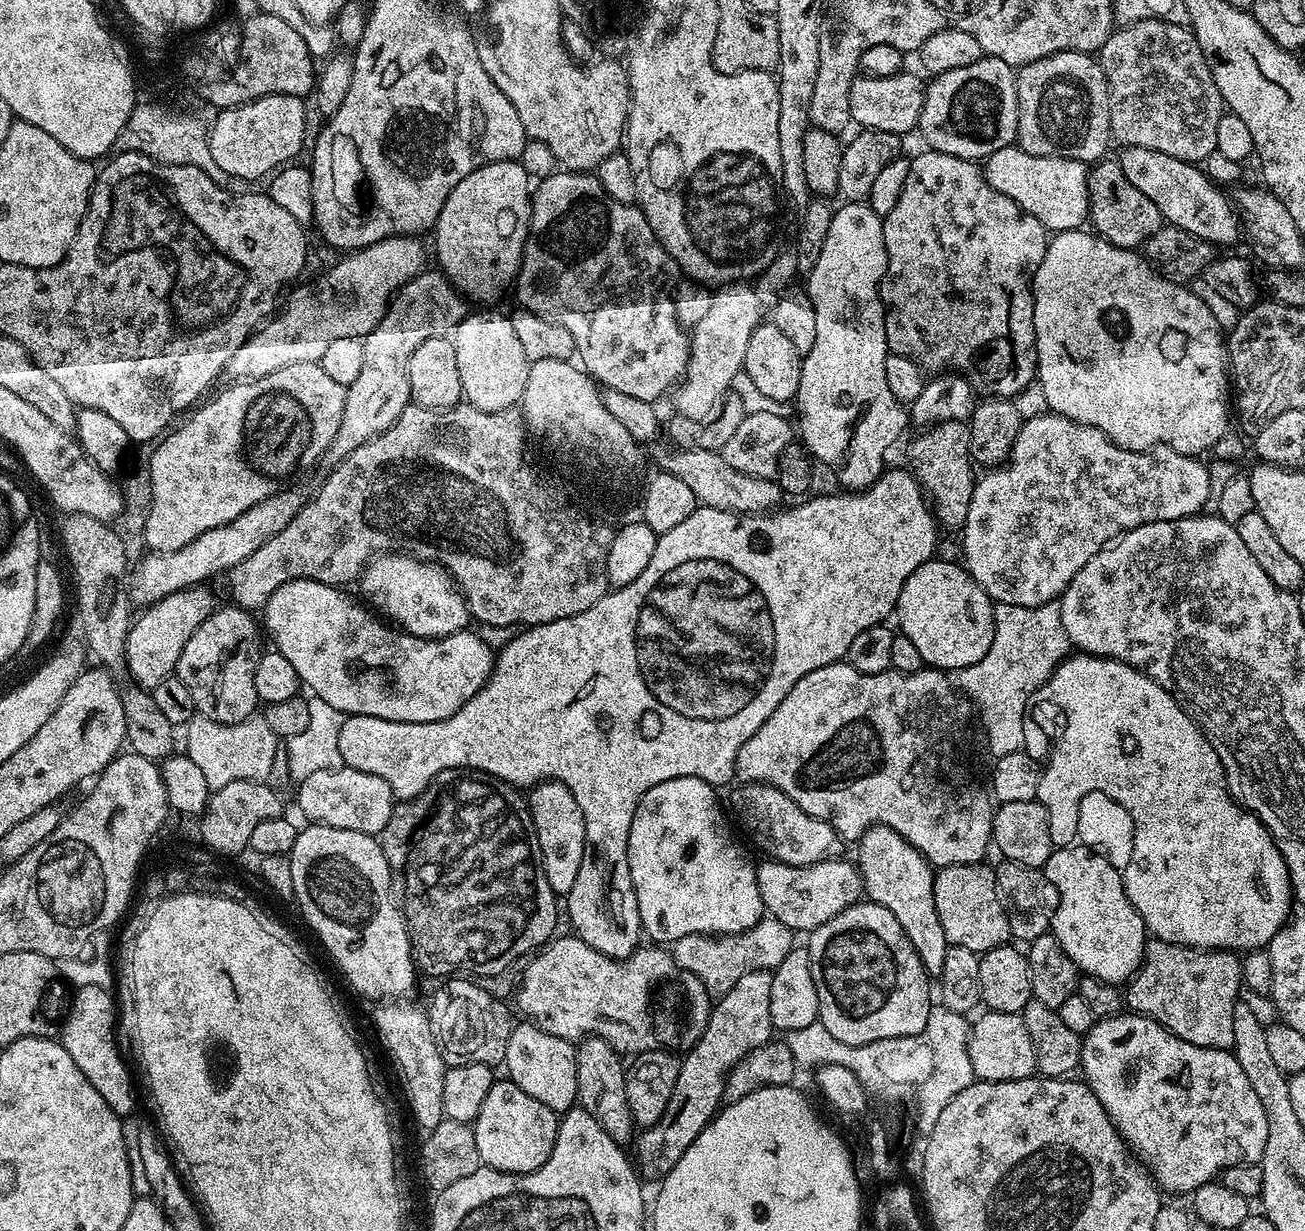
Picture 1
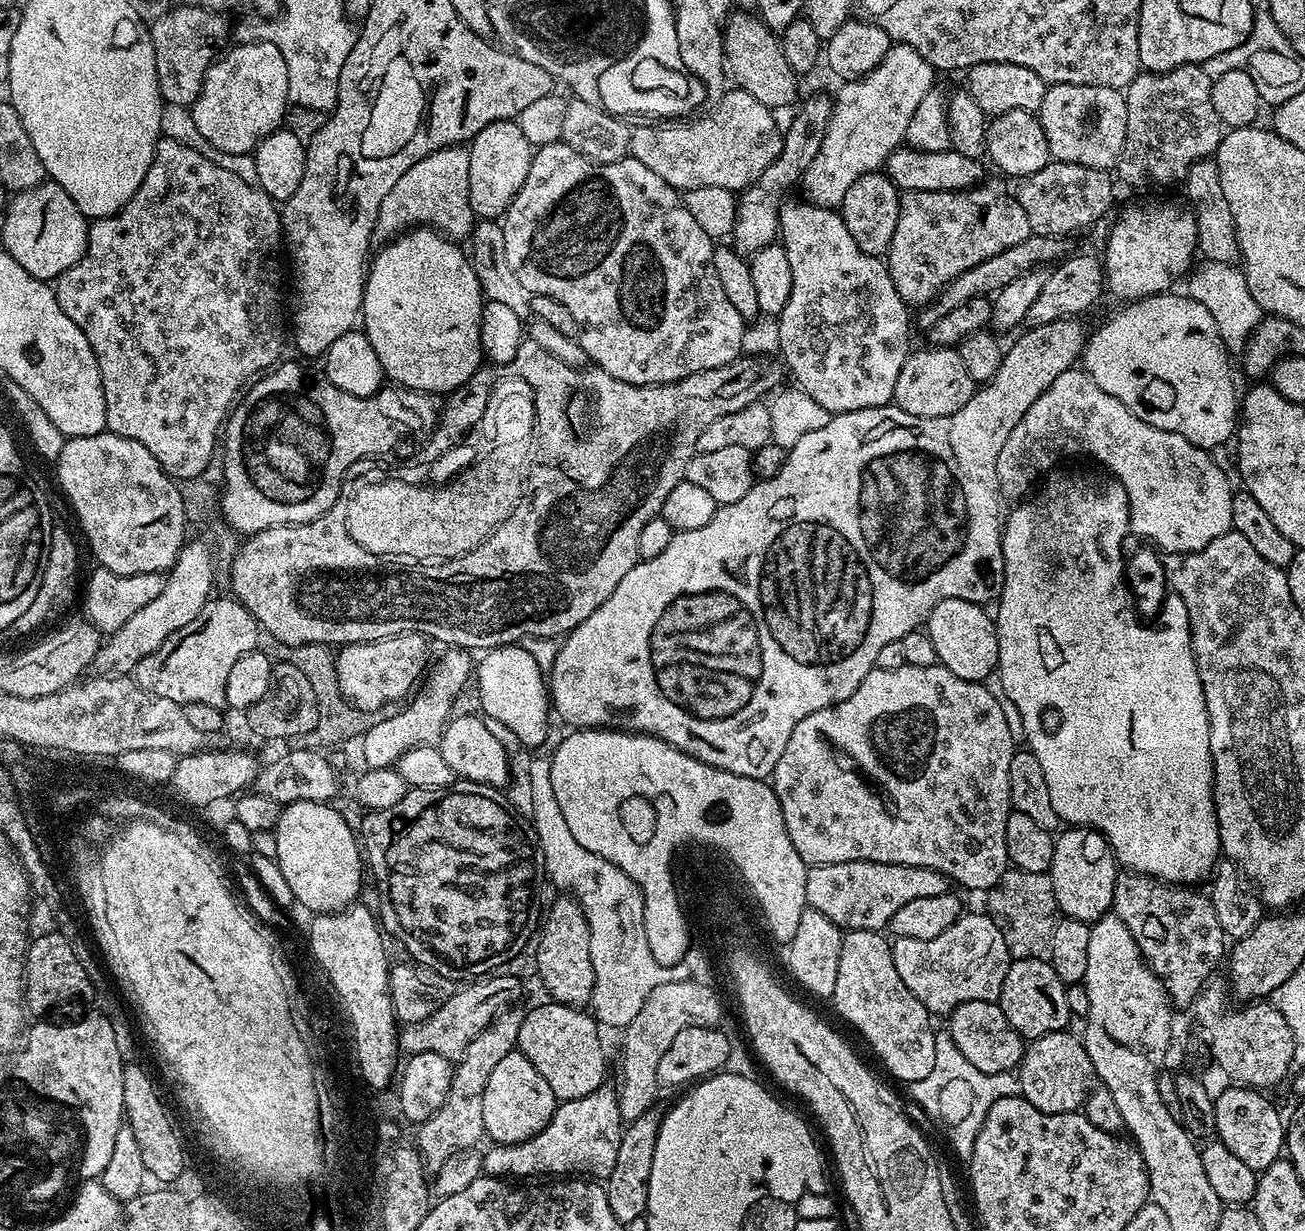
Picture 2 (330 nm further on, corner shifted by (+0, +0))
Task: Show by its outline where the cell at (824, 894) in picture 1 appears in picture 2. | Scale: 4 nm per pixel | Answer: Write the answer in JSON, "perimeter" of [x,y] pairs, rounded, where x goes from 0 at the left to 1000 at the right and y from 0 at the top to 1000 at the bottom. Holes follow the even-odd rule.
{"perimeter":[[[666,699],[654,700],[639,700],[638,702],[623,702],[618,710],[618,733],[620,738],[627,739],[627,742],[633,742],[636,749],[639,749],[644,755],[657,757],[657,755],[680,755],[682,746],[688,740],[688,736],[694,736],[694,733],[700,733],[700,729],[719,729],[719,726],[728,724],[728,716],[719,707],[713,707],[707,703],[694,703],[693,702],[677,702]]]}

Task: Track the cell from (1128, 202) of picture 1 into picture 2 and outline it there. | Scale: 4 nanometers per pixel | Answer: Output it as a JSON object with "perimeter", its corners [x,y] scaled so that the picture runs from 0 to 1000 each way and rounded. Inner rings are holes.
{"perimeter":[[[806,130],[798,138],[792,141],[784,144],[782,149],[777,153],[777,158],[783,171],[786,173],[786,180],[789,180],[789,187],[792,192],[814,192],[821,193],[821,188],[825,188],[827,185],[831,185],[833,182],[837,182],[839,179],[843,179],[849,172],[849,168],[852,166],[852,146],[845,136],[836,136],[835,135],[826,135],[825,133],[818,133],[813,130]]]}

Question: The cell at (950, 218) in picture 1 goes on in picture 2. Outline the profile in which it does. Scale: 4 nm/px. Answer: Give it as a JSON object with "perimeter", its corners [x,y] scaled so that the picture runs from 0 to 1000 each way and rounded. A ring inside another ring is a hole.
{"perimeter":[[[754,148],[741,156],[694,156],[690,160],[688,184],[685,184],[685,193],[679,206],[679,214],[685,232],[693,246],[707,249],[713,247],[723,232],[734,226],[734,223],[743,219],[743,216],[749,216],[749,213],[756,213],[756,210],[762,210],[762,206],[768,206],[768,203],[774,203],[774,200],[780,200],[780,197],[790,191],[789,180],[786,180],[786,173],[778,158],[763,149]]]}

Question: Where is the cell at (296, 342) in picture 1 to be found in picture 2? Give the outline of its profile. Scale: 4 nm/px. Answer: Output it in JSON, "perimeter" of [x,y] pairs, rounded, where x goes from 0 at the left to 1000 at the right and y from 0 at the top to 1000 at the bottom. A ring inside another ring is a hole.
{"perimeter":[[[350,119],[339,120],[326,128],[323,132],[317,132],[305,148],[293,161],[293,167],[290,171],[288,178],[287,194],[297,197],[301,193],[324,184],[328,187],[333,187],[350,197],[361,193],[362,184],[365,183],[366,176],[360,167],[360,125],[359,120]]]}

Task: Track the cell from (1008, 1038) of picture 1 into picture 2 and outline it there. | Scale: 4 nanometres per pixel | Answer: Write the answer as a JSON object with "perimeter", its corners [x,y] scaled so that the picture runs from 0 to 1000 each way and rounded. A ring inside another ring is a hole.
{"perimeter":[[[816,837],[793,842],[785,852],[780,873],[782,890],[786,895],[789,895],[789,898],[802,905],[814,905],[830,901],[838,872],[828,842],[825,839],[824,842],[821,837]]]}

